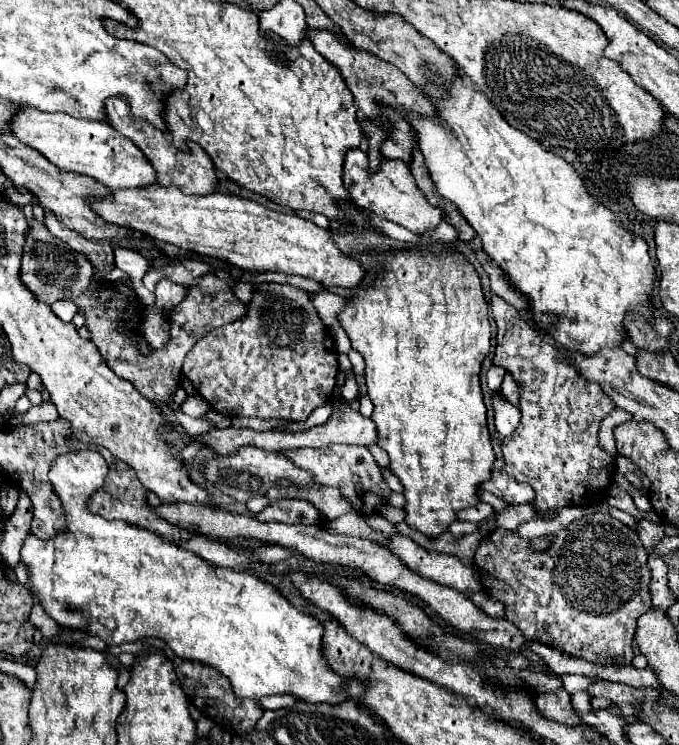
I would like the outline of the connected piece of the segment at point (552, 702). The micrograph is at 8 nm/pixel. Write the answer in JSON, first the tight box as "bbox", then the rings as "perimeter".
{"bbox":[536,689,586,727],"perimeter":[[[556,689],[556,691],[548,691],[548,693],[538,695],[536,707],[538,707],[540,715],[546,719],[554,719],[558,723],[566,723],[566,725],[574,725],[574,727],[586,725],[582,721],[582,717],[574,711],[570,693],[566,693],[564,689]]]}

